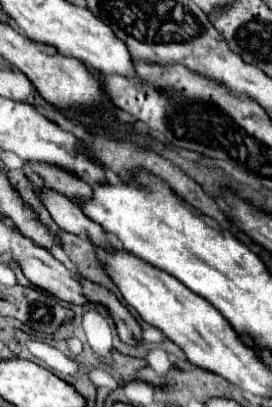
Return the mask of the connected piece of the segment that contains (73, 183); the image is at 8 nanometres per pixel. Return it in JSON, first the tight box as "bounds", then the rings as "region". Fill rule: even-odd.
{"bounds":[23,162,91,200],"region":[[[25,162],[23,172],[33,184],[53,188],[53,190],[69,196],[71,200],[91,196],[89,182],[79,178],[79,176],[73,176],[73,172],[69,172],[69,170],[55,168],[51,164],[29,164],[29,162]]]}

